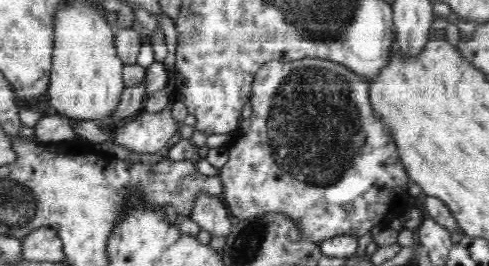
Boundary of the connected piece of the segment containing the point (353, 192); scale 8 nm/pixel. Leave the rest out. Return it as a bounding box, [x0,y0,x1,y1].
[219,58,410,245]

